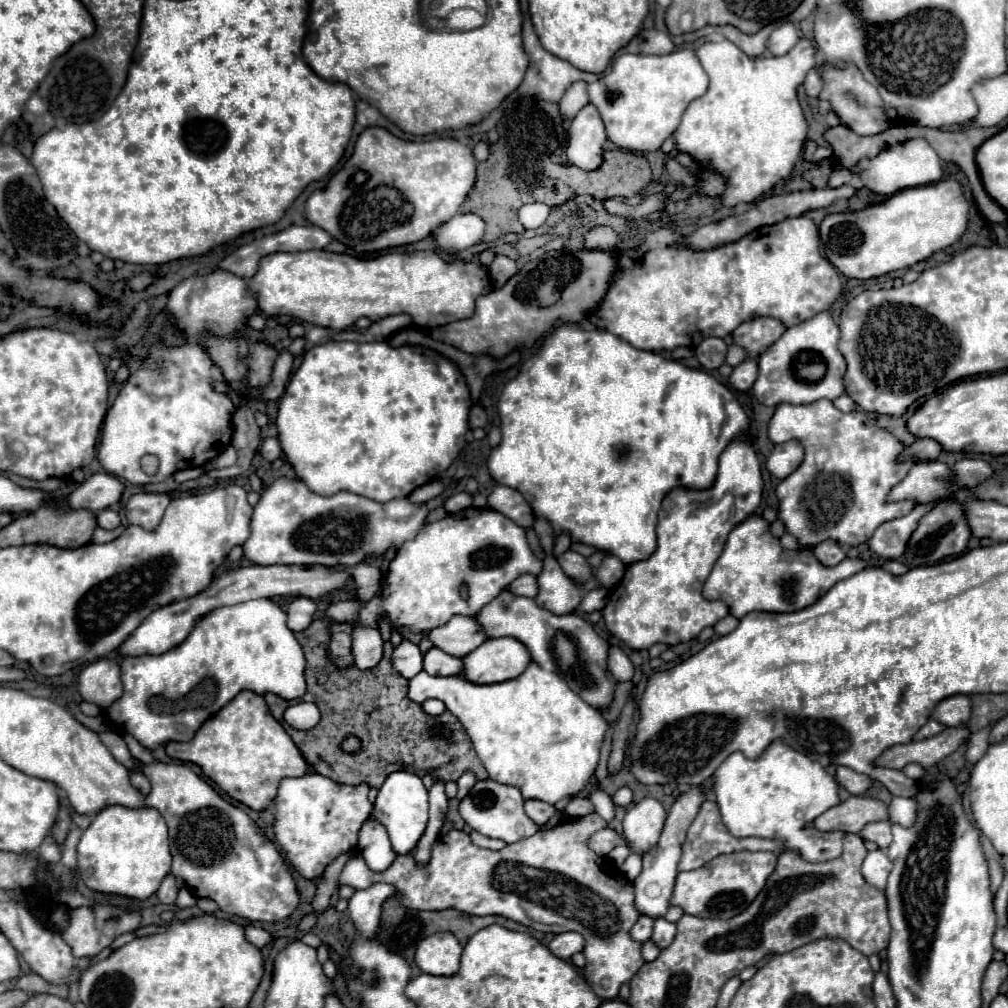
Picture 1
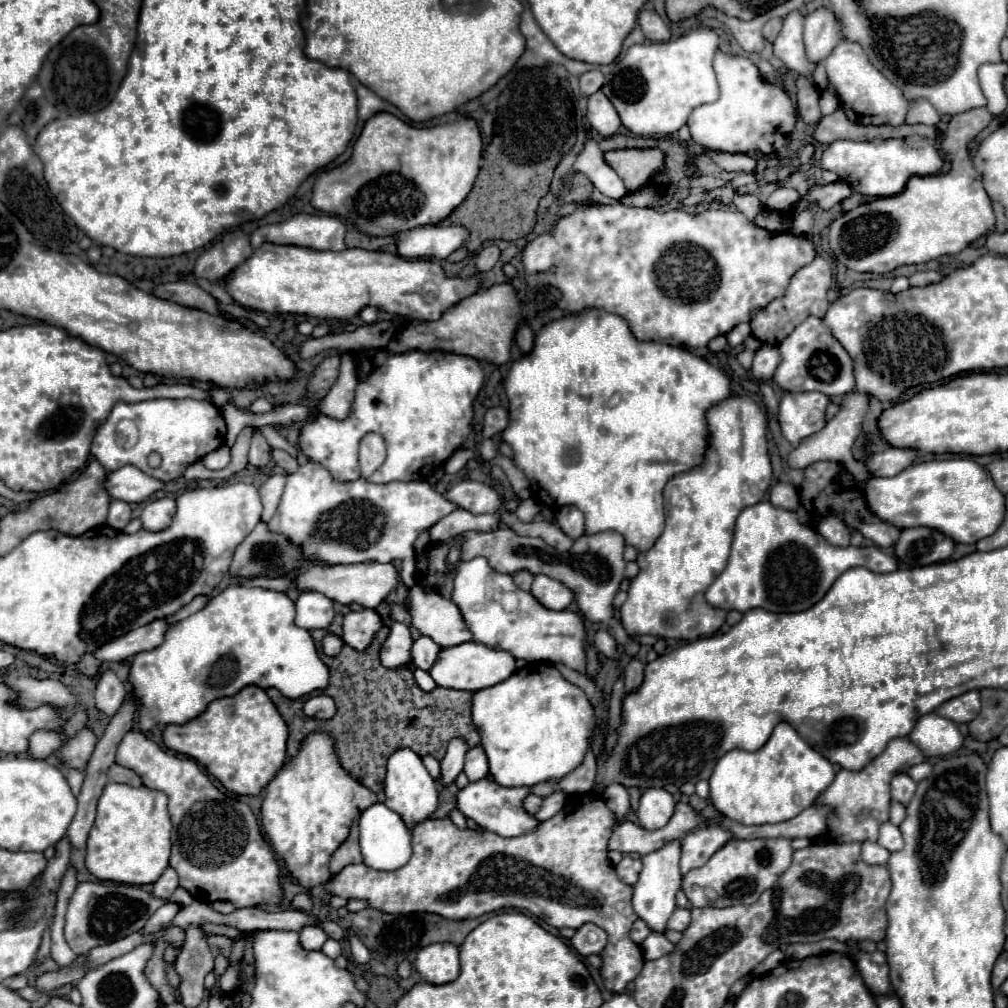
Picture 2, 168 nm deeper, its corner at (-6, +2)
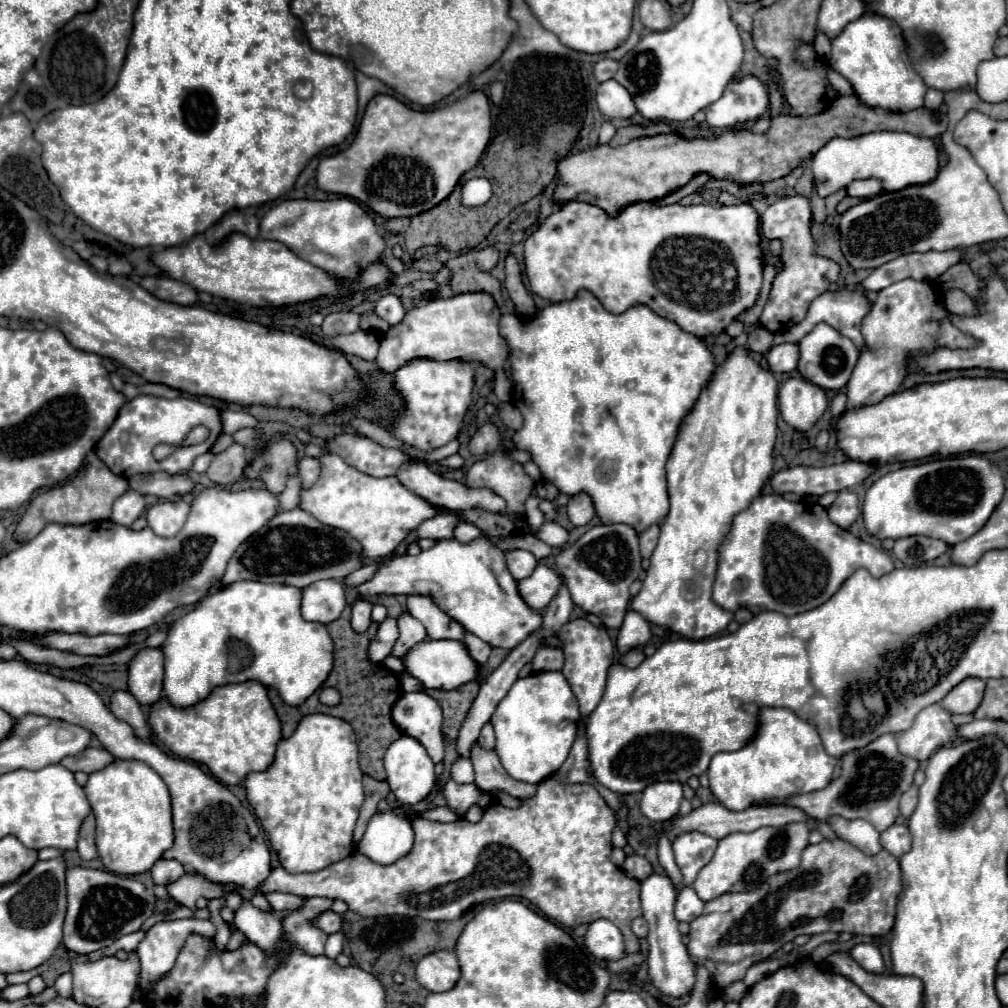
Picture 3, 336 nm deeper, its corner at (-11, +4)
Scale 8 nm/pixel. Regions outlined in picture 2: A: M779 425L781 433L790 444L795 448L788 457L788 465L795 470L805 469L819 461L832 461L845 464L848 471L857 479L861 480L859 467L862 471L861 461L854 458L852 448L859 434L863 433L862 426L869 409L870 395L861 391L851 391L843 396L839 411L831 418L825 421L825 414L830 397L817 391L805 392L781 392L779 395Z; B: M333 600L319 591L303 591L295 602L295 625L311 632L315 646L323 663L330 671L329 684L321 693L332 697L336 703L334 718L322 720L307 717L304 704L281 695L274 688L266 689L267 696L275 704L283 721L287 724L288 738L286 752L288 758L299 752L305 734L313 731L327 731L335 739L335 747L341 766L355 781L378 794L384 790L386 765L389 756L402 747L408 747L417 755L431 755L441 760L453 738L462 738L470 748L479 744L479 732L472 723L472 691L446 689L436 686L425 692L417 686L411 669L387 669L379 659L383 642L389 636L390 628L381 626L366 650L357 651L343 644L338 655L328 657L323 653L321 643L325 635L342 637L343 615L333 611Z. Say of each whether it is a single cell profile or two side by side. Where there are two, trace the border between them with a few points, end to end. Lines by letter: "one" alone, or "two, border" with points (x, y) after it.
A: two, border (826, 422), (819, 430), (808, 435), (795, 445)
B: two, border (335, 614), (325, 628), (317, 628), (311, 632)

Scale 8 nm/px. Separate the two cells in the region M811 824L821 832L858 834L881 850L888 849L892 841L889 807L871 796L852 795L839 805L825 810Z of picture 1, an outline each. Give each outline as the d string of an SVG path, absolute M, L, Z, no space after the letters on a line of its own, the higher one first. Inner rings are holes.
M852 795L839 805L825 810L811 824L821 832L859 834L864 825L877 821L891 823L888 805L875 797Z
M877 821L864 825L858 834L864 841L870 841L878 846L881 850L886 850L892 841L891 823Z

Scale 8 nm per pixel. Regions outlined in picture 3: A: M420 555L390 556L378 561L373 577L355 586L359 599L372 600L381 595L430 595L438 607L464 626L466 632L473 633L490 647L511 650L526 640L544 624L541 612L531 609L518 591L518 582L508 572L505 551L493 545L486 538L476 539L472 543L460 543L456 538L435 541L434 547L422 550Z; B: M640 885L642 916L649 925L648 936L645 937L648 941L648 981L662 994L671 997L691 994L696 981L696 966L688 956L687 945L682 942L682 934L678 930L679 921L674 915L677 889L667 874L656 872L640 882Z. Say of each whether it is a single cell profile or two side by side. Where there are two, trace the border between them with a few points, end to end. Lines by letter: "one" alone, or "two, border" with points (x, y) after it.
A: one
B: one

